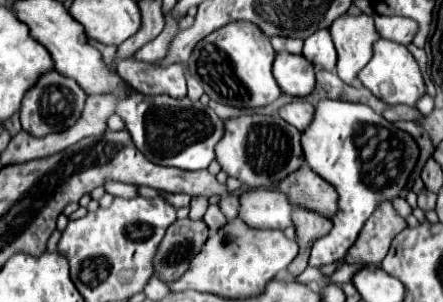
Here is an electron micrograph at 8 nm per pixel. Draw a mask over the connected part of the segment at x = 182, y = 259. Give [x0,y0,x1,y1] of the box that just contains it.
[153,221,207,281]

